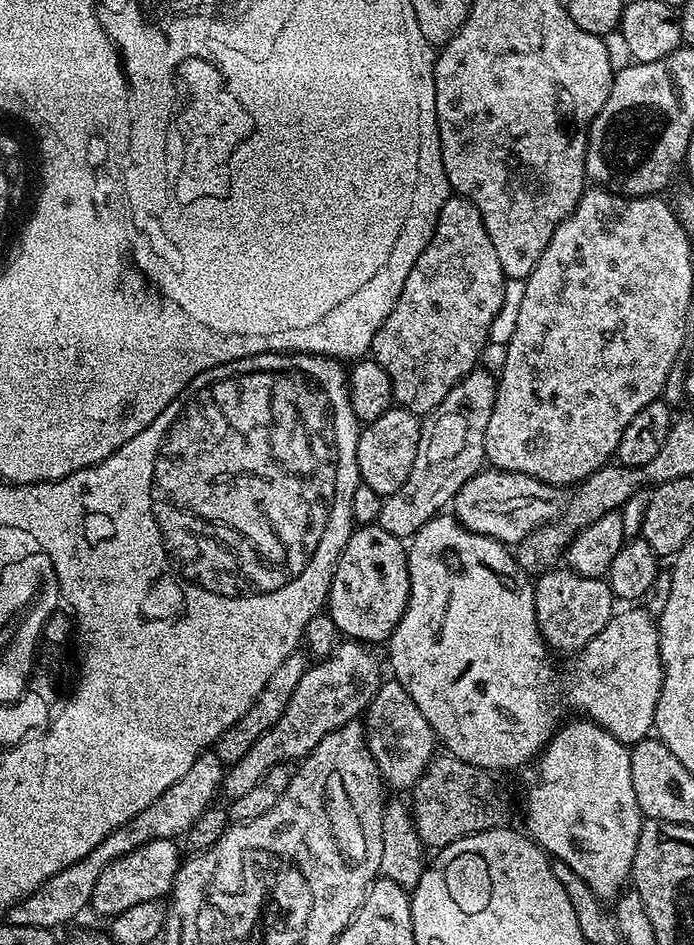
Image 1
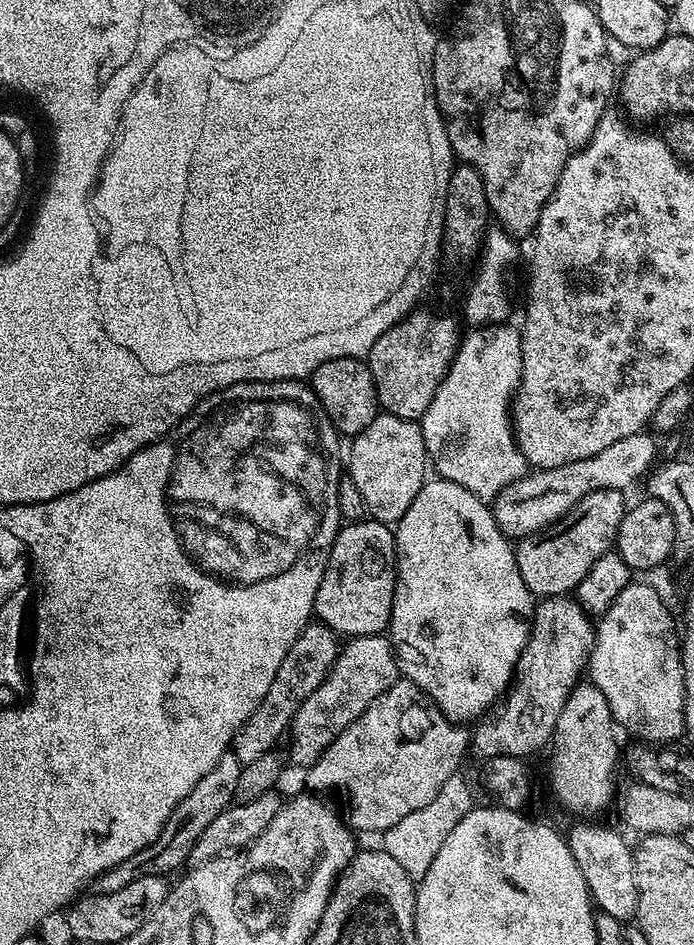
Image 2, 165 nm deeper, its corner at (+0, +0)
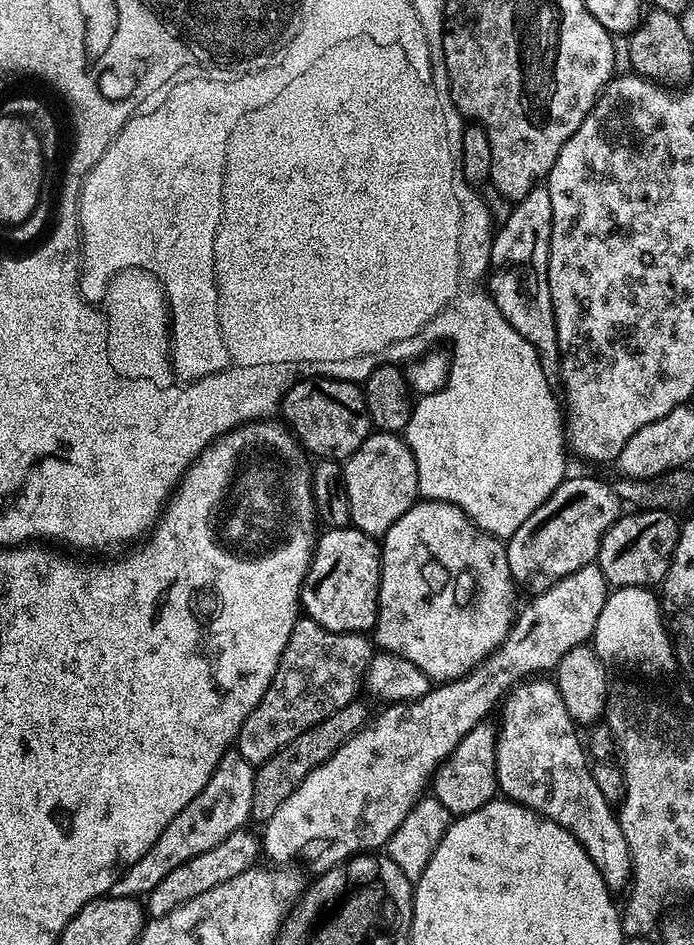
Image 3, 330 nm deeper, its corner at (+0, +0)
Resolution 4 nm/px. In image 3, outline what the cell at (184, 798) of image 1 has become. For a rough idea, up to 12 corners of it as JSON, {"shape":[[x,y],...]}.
{"shape":[[229,750],[210,782],[114,882],[147,897],[249,823],[254,765]]}

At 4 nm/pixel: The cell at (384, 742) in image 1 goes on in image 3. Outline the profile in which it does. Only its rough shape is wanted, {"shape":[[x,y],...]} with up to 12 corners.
{"shape":[[599,563],[479,666],[392,702],[263,825],[320,874],[380,850],[492,707],[596,635]]}

